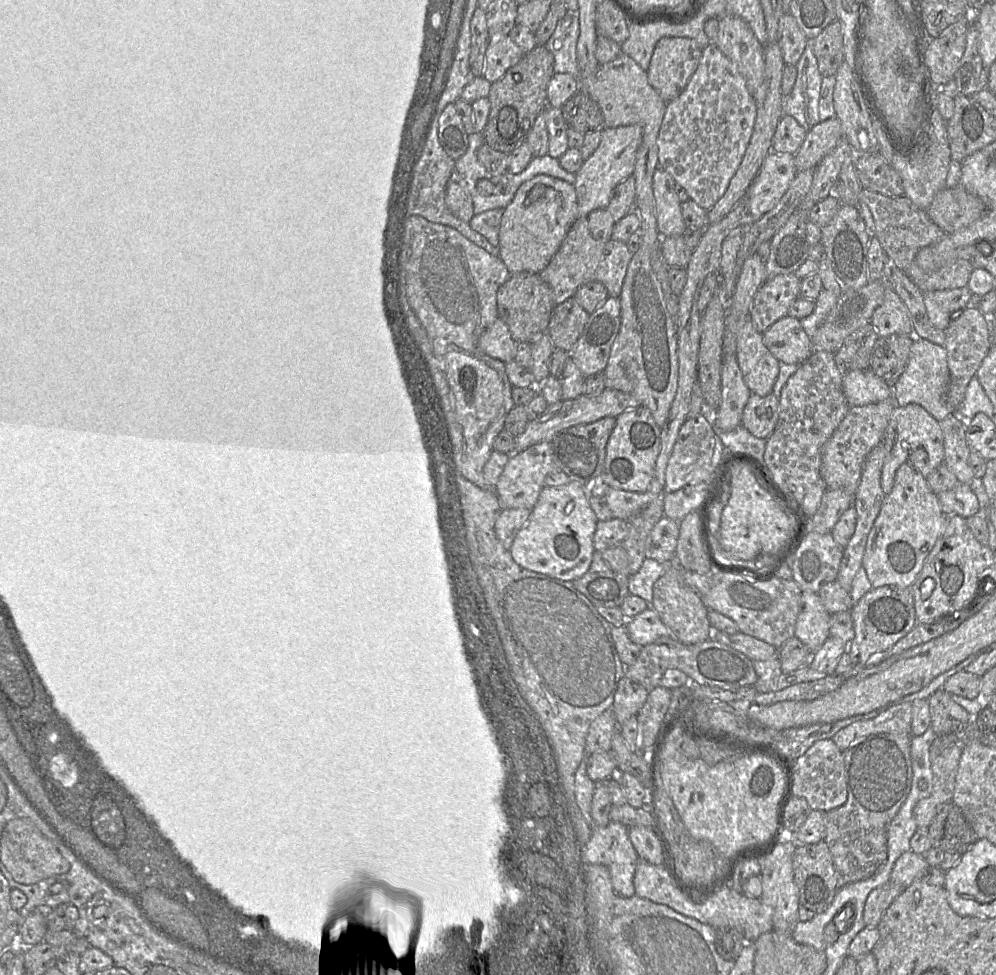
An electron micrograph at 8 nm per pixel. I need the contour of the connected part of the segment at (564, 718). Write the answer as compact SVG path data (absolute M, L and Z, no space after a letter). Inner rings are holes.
M493 543L495 545L495 553L497 553L498 558L490 558L490 559L499 559L500 562L493 563L501 563L502 566L506 566L509 568L495 568L490 567L491 573L489 573L490 579L482 579L479 580L485 596L487 603L493 613L493 616L496 620L497 627L500 633L500 637L502 639L504 649L506 652L506 656L511 667L513 676L519 685L519 688L525 698L529 701L532 707L539 714L543 725L545 726L549 737L555 747L558 762L559 762L559 770L561 773L561 777L563 780L569 810L571 814L571 818L577 833L577 837L579 843L581 845L582 856L585 864L599 864L606 866L611 874L612 884L615 892L622 897L631 897L635 895L634 888L634 874L638 863L638 854L631 842L629 836L629 827L624 825L621 822L610 821L606 826L599 826L593 819L592 816L592 800L594 796L594 792L596 790L596 784L593 780L590 779L587 773L587 760L589 753L586 751L586 739L589 731L589 727L591 723L600 716L604 711L611 709L613 710L613 702L614 696L619 684L619 681L624 677L625 673L625 665L619 658L618 652L616 650L616 646L611 634L611 624L608 623L605 618L603 618L596 607L588 600L580 591L578 591L572 581L564 581L551 576L547 576L541 573L537 573L534 571L525 571L524 569L516 566L513 562L515 562L512 558L512 555L509 549L505 548L502 543Z

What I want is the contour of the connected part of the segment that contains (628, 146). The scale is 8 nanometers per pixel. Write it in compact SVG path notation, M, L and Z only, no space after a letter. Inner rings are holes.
M638 124L602 129L598 147L575 172L573 185L577 196L577 217L588 216L593 210L606 208L618 184L633 175L642 135L643 128Z

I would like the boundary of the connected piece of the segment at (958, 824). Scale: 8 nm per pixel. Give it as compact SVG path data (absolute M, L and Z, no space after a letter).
M953 802L937 807L928 832L932 847L958 854L965 853L979 839L960 808Z

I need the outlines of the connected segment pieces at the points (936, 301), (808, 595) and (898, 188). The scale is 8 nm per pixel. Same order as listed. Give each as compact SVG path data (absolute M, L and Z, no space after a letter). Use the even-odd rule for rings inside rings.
M969 287L928 291L924 293L924 304L931 323L945 330L959 311L972 304Z
M802 591L794 636L811 652L816 652L829 637L831 614L823 606L818 593Z
M858 153L855 158L855 169L863 188L891 197L904 195L899 174L882 154Z

